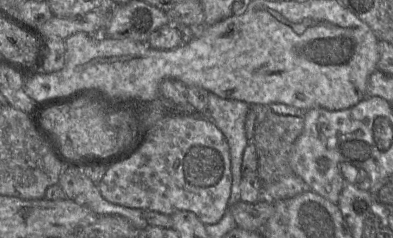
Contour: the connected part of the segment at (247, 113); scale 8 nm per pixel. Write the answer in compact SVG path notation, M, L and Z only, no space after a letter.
M209 92L207 117L221 130L229 146L232 173L231 193L228 200L229 207L241 200L240 182L243 177L241 172L242 157L246 145L253 139L256 114L251 109L251 106L244 101L223 99Z

